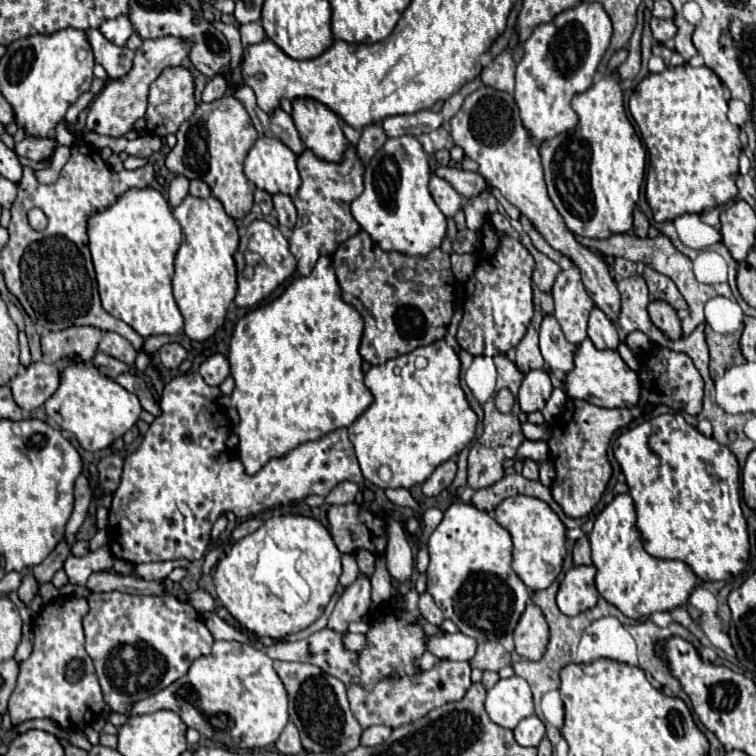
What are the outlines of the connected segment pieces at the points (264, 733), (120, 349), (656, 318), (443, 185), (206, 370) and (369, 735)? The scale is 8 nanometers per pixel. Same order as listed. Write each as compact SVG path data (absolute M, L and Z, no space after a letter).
M217 640L213 644L211 654L197 658L191 664L191 670L187 672L187 676L183 680L173 682L171 686L163 688L161 692L153 694L151 698L139 700L131 708L129 714L117 714L117 712L109 714L109 722L113 726L121 726L133 714L149 714L149 712L157 712L157 710L163 710L163 708L177 712L187 726L199 730L209 740L223 742L223 744L229 744L233 748L241 748L241 750L265 748L269 744L275 744L279 734L283 732L287 720L289 720L287 718L287 692L285 692L281 678L273 670L273 660L263 650L257 650L251 644L229 642L229 640Z
M105 332L101 344L99 344L99 350L107 356L113 356L129 366L133 366L135 362L135 356L137 356L137 350L131 346L129 340L125 340L123 336L119 336L117 332Z
M653 300L647 304L647 312L651 322L655 322L655 326L665 334L665 338L681 338L681 320L677 318L677 312L671 306L667 306L667 302Z
M431 176L429 190L431 190L435 204L445 214L445 218L453 218L463 208L463 196L447 180L439 176Z
M215 352L211 354L209 358L203 360L201 368L199 368L199 374L203 376L203 380L209 384L209 386L219 386L227 376L229 376L229 362L227 362L227 356Z
M377 724L377 726L373 726L373 728L369 726L369 728L363 732L361 742L363 742L365 746L377 746L377 744L385 742L389 736L391 736L391 728L387 728L387 726L383 726L383 724Z

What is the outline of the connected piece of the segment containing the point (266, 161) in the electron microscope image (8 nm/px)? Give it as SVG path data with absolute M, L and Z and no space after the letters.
M257 138L245 160L245 176L261 190L273 194L295 196L301 176L295 164L297 156L275 138Z

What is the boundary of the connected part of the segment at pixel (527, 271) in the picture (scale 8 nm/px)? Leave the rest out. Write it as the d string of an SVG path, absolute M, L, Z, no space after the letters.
M497 230L499 244L491 256L479 258L473 276L465 282L467 300L463 304L463 318L457 330L457 344L473 356L495 356L515 348L527 332L533 318L533 290L531 274L535 260L531 252L519 242L519 236L507 236Z

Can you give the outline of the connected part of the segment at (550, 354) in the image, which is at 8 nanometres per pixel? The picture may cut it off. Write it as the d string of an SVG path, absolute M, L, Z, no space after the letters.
M553 316L543 318L541 330L539 330L539 348L541 348L541 356L543 356L545 364L551 370L561 370L567 374L573 368L575 346L571 342L567 342L567 338L563 336L563 332Z

